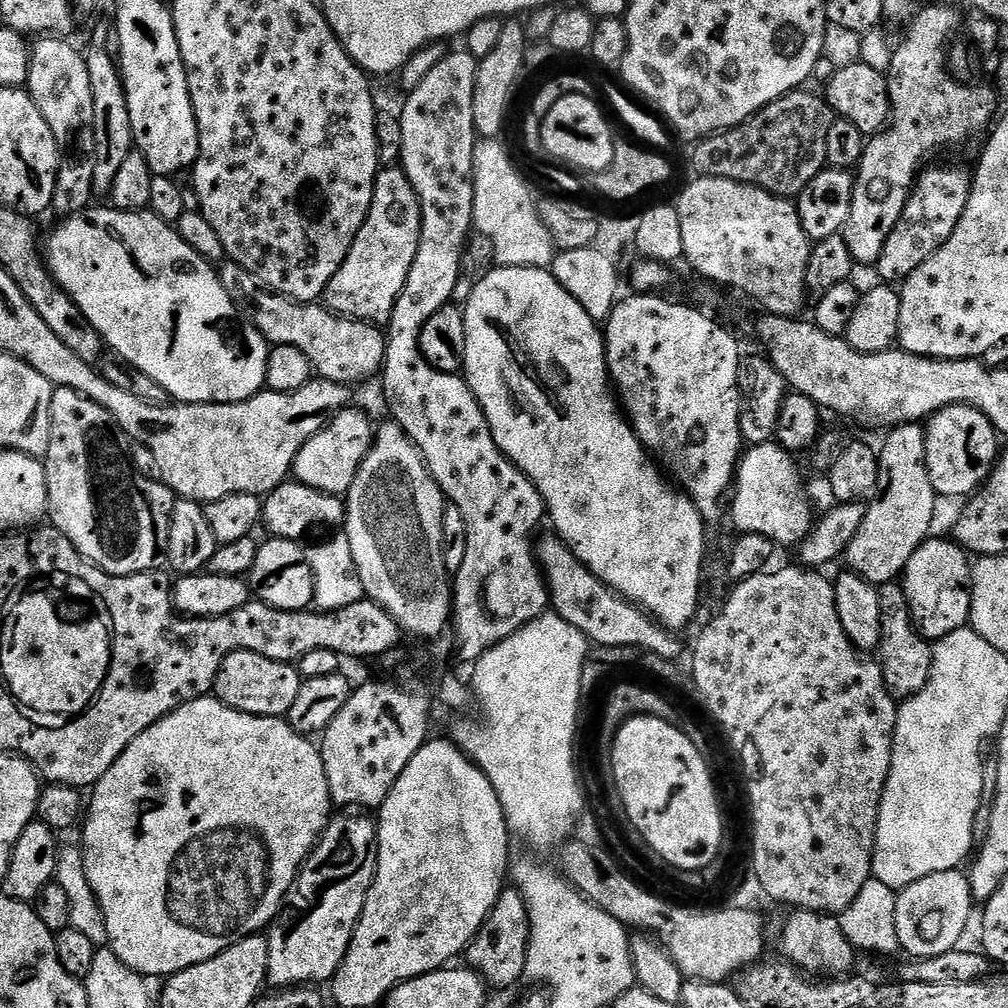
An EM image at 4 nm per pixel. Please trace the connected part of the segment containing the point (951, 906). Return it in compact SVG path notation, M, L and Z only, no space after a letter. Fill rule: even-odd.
M963 871L930 874L909 888L899 889L894 917L896 943L901 949L905 948L912 958L927 958L953 951L964 936L972 907L972 892L968 889L968 879Z

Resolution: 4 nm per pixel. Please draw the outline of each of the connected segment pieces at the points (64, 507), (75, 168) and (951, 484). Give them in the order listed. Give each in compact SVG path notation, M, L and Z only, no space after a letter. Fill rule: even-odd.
M69 388L53 391L50 446L42 458L48 491L46 516L51 527L58 529L89 564L97 564L111 576L155 572L161 567L168 547L168 517L174 503L172 489L155 479L147 480L142 473L136 472L131 458L120 445L120 440L124 439L125 434L116 419L98 406L98 402L87 400Z
M59 36L33 39L26 85L26 91L42 118L46 118L46 126L50 126L60 151L60 169L52 199L52 208L64 212L60 214L83 212L94 200L94 94L90 91L85 53L68 43L72 42Z
M951 404L929 416L924 429L924 461L937 497L973 495L992 475L998 459L996 427L976 408Z

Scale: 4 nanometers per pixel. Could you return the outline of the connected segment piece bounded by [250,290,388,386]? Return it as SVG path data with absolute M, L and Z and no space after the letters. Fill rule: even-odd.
M259 291L252 296L251 323L256 325L269 345L281 344L302 350L319 379L355 386L359 380L368 380L383 369L388 342L377 325L338 316L320 302L289 300L274 292Z

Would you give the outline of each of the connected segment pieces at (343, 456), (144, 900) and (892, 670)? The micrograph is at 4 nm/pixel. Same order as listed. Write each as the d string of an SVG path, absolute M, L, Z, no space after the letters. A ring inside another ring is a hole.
M349 406L336 413L326 427L318 430L292 463L291 475L300 484L331 496L343 497L350 490L366 454L372 449L374 423L360 408Z
M209 694L194 702L186 702L186 706L154 722L154 726L138 734L138 738L134 738L134 742L126 746L118 762L114 762L114 766L110 766L110 770L102 774L102 778L91 789L92 800L90 796L86 804L86 815L82 820L86 880L90 884L90 890L96 895L97 906L101 908L105 918L107 947L130 970L144 978L173 976L190 966L212 960L242 938L263 933L275 920L288 899L288 891L298 870L304 865L304 859L316 847L334 812L320 749L308 740L311 739L305 733L295 732L288 725L287 719L242 714L238 710L227 708L215 695Z
M899 583L879 585L878 602L882 606L882 638L878 649L878 663L882 670L884 689L892 695L893 700L903 702L918 694L922 686L926 686L932 669L933 645L912 625L906 594Z

